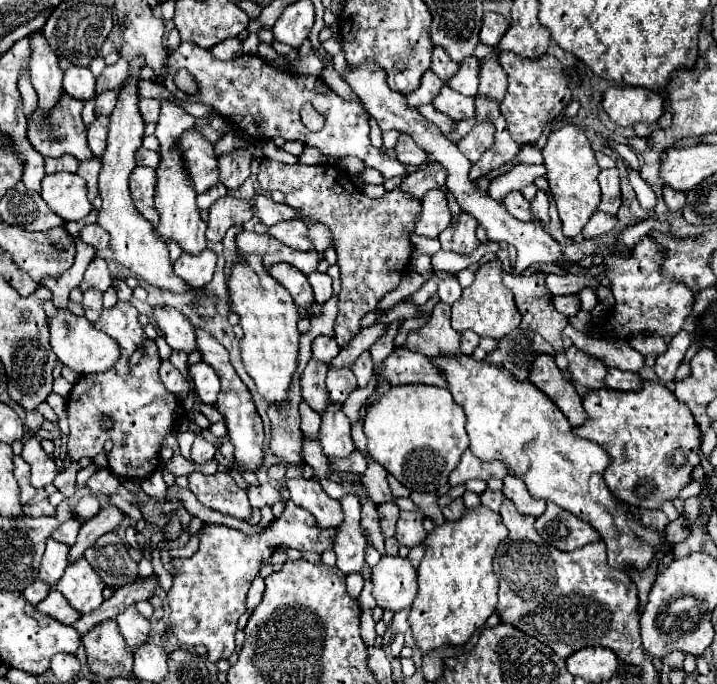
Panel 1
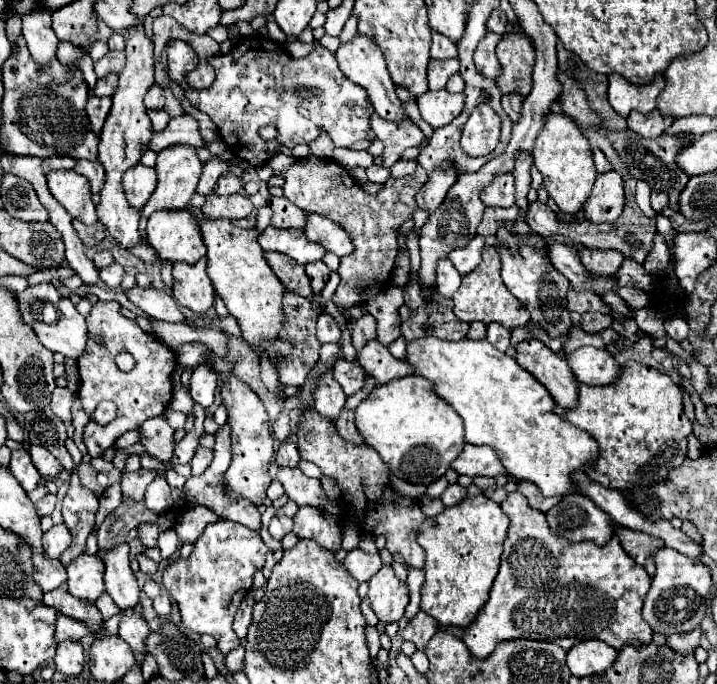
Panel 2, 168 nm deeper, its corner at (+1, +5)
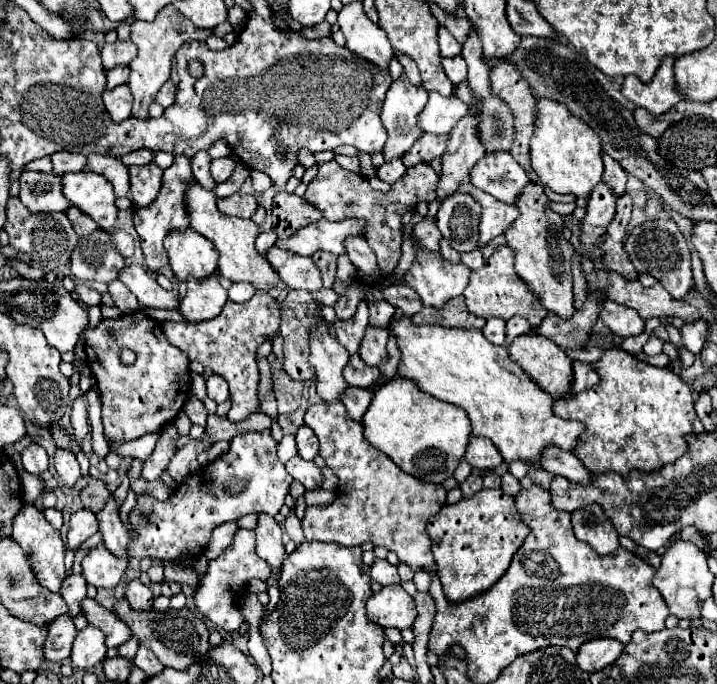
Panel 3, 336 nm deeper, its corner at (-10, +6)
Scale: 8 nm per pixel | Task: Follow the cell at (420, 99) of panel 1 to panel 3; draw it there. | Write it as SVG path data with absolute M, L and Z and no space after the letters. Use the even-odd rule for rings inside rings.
M460 55L452 57L452 59L442 59L442 65L444 65L446 77L452 81L452 85L460 85L460 81L464 81L466 65L464 65L464 59Z

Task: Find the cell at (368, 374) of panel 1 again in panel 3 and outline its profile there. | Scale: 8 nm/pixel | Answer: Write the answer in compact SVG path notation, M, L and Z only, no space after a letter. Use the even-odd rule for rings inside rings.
M378 301L378 303L370 303L370 325L376 327L388 327L390 319L394 315L394 307L386 301Z

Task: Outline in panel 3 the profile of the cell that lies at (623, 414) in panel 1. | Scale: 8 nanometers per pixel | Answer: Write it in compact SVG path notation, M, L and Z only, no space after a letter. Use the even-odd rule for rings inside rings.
M608 349L604 353L604 357L600 361L596 361L596 371L600 373L600 383L594 385L592 389L586 389L584 393L578 393L574 397L560 397L556 399L554 403L554 413L562 419L578 419L586 425L586 431L584 435L580 437L580 445L578 445L578 451L574 451L574 455L586 465L586 469L590 469L594 475L602 475L602 473L620 473L620 475L628 475L632 469L636 471L658 471L662 469L664 465L668 463L674 463L678 457L682 457L686 451L688 451L688 441L686 441L686 435L694 435L694 421L698 419L696 411L694 411L694 395L692 395L692 389L686 381L682 381L672 369L668 367L654 367L642 359L638 359L636 355L630 355L622 349Z

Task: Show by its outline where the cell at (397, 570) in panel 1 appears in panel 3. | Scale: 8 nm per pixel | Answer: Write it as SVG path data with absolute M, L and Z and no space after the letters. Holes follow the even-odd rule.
M402 585L382 587L376 595L372 595L366 603L368 617L382 627L406 629L412 627L416 619L414 597L408 595Z

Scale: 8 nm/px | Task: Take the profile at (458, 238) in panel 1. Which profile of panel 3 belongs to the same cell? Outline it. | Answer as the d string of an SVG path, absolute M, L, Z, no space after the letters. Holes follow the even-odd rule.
M456 193L440 203L436 227L458 253L474 251L480 241L480 203L470 193Z

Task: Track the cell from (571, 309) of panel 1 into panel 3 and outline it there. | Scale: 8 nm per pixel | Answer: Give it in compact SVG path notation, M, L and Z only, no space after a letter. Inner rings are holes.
M604 301L604 309L600 309L598 319L602 319L602 323L620 337L638 335L644 329L644 319L634 309L628 309L614 301Z

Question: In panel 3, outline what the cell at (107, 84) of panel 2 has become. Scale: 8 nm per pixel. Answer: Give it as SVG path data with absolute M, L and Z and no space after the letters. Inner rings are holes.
M116 67L116 69L110 69L110 71L106 71L108 89L112 89L112 87L118 87L118 85L124 85L124 83L128 81L128 73L130 73L130 69L128 69L128 67Z

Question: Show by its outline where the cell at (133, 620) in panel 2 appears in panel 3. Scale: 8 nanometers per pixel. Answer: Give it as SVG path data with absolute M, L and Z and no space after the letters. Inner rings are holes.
M134 579L128 583L126 599L132 605L132 609L140 609L140 611L152 609L152 591L140 579Z

